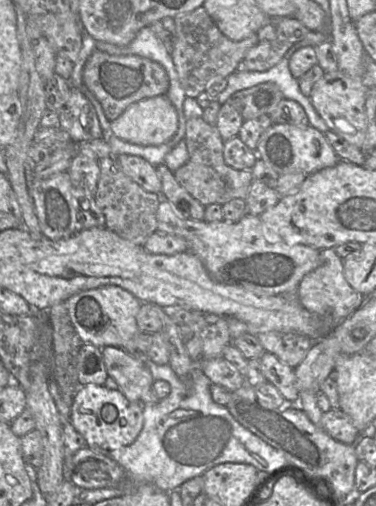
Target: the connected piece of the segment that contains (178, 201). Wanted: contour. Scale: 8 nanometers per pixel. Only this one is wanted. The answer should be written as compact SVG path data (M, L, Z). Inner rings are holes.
M164 164L157 166L162 182L161 201L168 201L175 212L182 218L204 220L205 206L193 198L175 179L173 171Z

